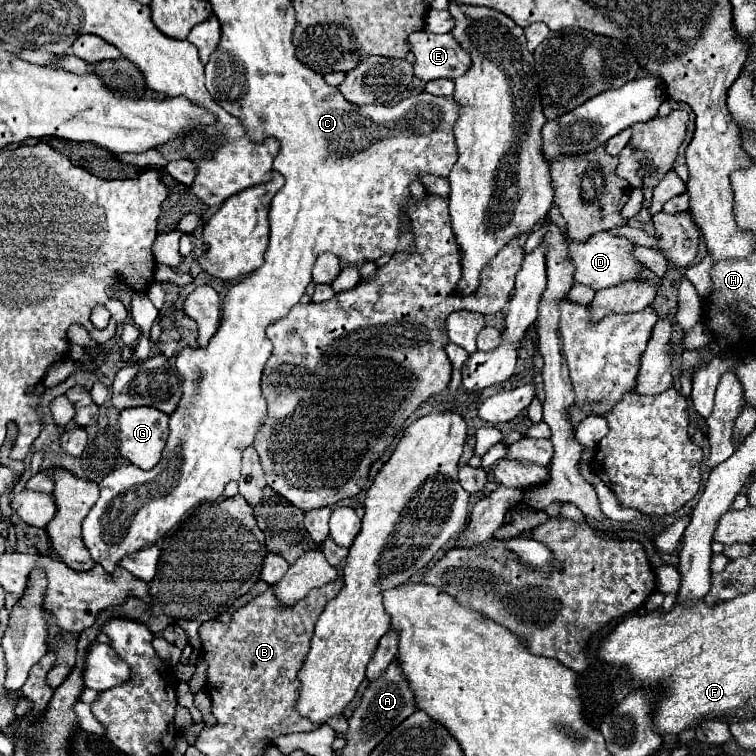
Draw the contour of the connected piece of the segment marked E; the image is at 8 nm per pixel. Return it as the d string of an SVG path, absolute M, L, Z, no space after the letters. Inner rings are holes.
M416 31L408 35L408 45L416 57L414 75L422 81L440 77L456 79L470 67L468 55L450 33L430 35L426 31Z

